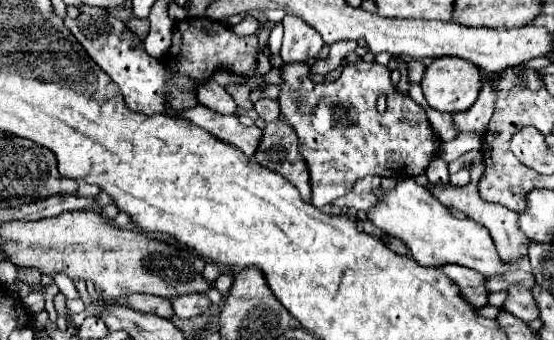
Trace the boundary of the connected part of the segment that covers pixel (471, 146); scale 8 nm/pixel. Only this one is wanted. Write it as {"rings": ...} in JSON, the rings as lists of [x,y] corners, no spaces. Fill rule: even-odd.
{"rings":[[[461,132],[461,134],[451,142],[455,148],[453,148],[451,152],[445,152],[445,148],[441,148],[439,158],[443,158],[445,162],[453,162],[453,160],[457,160],[459,156],[463,156],[465,152],[475,150],[475,148],[481,148],[481,140],[483,140],[483,136],[477,134],[477,132]]]}

